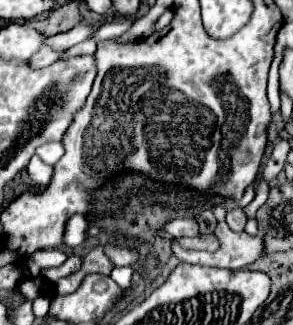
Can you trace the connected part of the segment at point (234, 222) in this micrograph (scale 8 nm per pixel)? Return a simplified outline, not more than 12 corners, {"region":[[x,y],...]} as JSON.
{"region":[[242,207],[228,211],[226,221],[232,231],[246,225]]}

